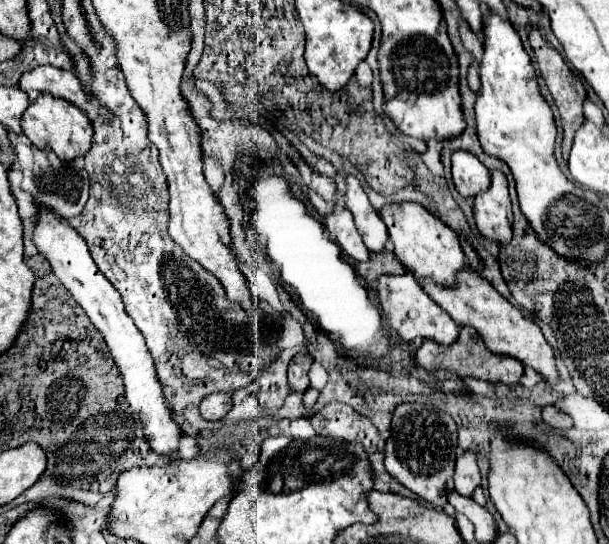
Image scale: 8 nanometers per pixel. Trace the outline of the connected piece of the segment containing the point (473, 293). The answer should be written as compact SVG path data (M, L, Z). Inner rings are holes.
M463 268L455 276L455 282L451 286L439 286L439 282L431 282L431 278L417 278L417 282L459 326L473 326L481 334L485 346L491 352L513 356L521 360L525 366L543 374L547 382L557 382L559 376L553 348L543 338L541 328L521 310L517 310L509 300L505 300L483 276Z

